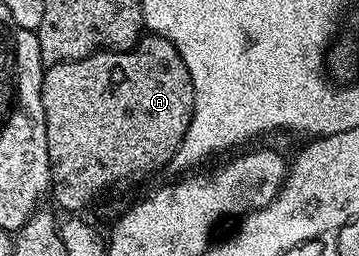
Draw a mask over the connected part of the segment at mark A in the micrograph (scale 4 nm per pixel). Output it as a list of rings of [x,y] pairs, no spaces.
[[[146,35],[132,49],[93,53],[84,59],[49,66],[42,74],[42,102],[44,103],[44,119],[48,135],[52,197],[58,200],[60,208],[67,209],[70,213],[78,213],[81,209],[88,208],[109,185],[114,185],[117,181],[126,181],[129,177],[142,177],[145,173],[154,173],[157,169],[162,169],[166,164],[174,161],[176,151],[180,147],[180,143],[188,131],[188,123],[192,119],[192,107],[194,106],[192,75],[188,75],[188,67],[184,67],[184,59],[180,59],[180,51],[176,51],[176,47],[172,43],[168,43],[168,39]]]

